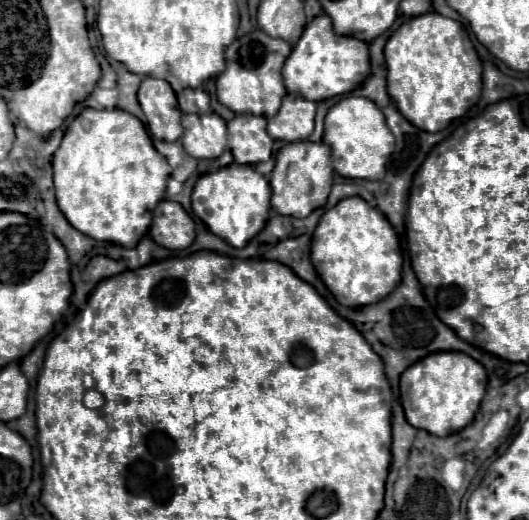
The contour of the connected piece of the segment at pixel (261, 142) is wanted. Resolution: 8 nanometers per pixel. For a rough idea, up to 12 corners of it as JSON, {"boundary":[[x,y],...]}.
{"boundary":[[236,115],[228,143],[236,163],[272,155],[266,117]]}

